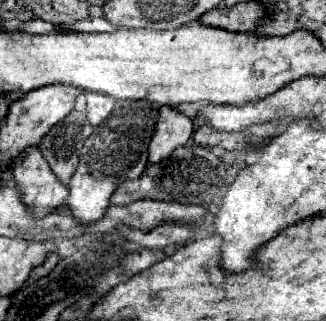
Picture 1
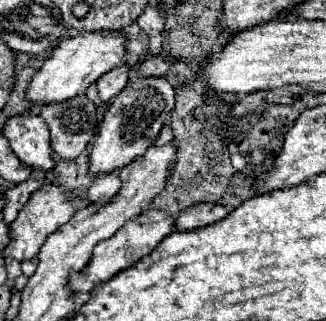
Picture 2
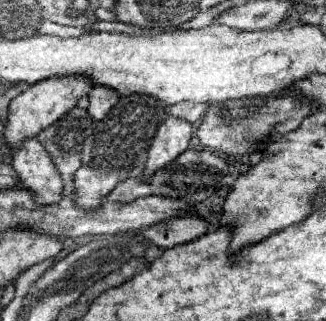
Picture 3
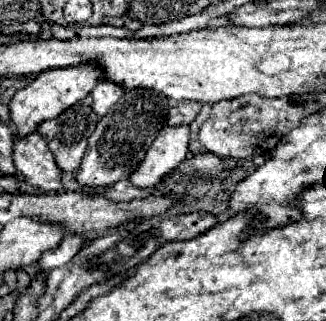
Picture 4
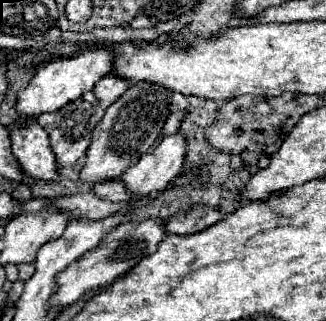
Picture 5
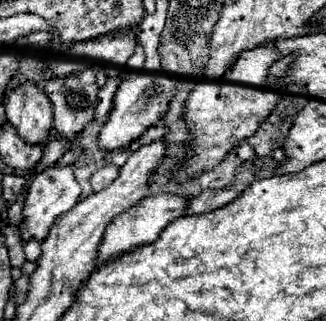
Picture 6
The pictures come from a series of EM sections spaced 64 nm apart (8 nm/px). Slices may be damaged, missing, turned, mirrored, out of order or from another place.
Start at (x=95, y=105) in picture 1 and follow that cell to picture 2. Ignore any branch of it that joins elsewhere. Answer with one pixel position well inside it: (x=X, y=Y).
(x=112, y=84)

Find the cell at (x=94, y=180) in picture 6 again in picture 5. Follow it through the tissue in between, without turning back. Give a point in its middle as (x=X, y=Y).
(x=110, y=191)

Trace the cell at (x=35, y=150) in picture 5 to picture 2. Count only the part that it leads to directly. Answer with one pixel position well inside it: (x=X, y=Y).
(x=29, y=137)

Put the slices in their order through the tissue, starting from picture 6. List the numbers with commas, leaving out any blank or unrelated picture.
6, 2, 5, 4, 3, 1

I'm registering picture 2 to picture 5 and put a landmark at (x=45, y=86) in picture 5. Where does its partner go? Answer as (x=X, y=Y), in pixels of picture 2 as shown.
(x=45, y=86)

